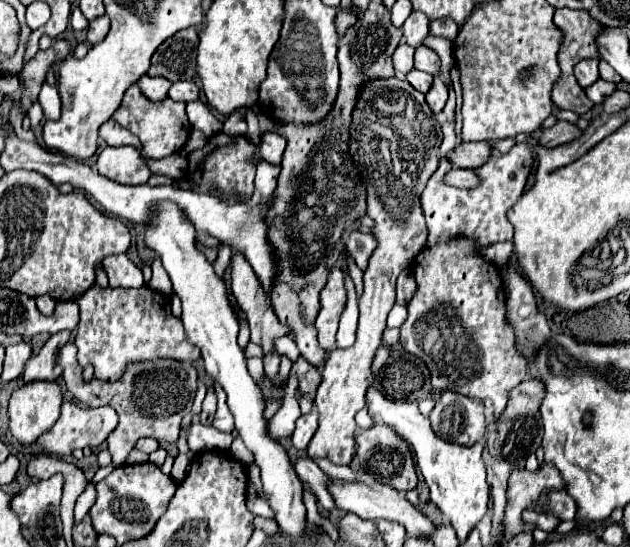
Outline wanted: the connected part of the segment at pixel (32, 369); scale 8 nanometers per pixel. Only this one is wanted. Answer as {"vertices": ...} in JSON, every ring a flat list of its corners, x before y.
{"vertices":[[59,331,49,337,49,341,41,347,37,355,33,355,23,371,23,381,55,381,61,375,61,367,57,365,57,349,69,341,71,331]]}

